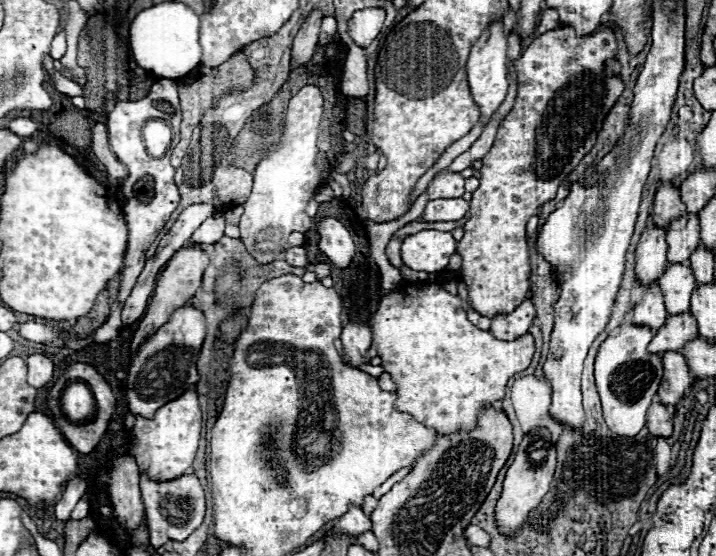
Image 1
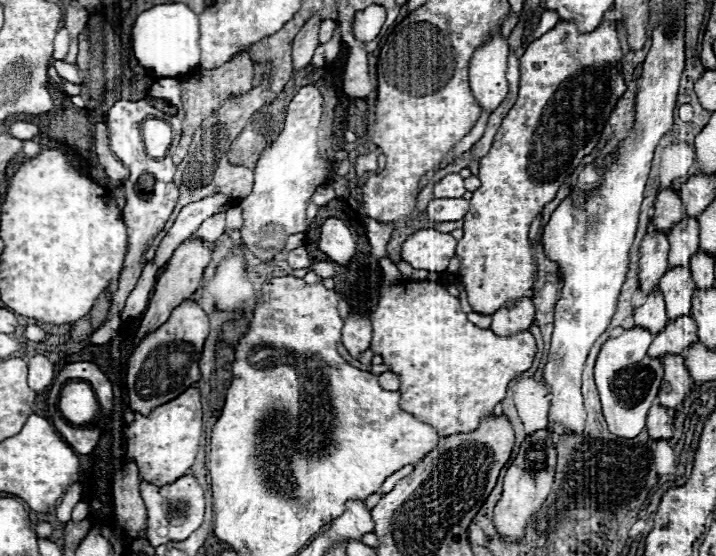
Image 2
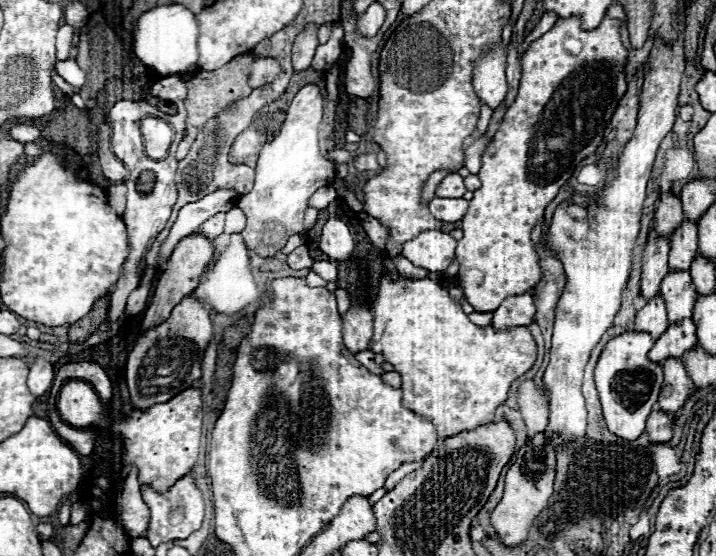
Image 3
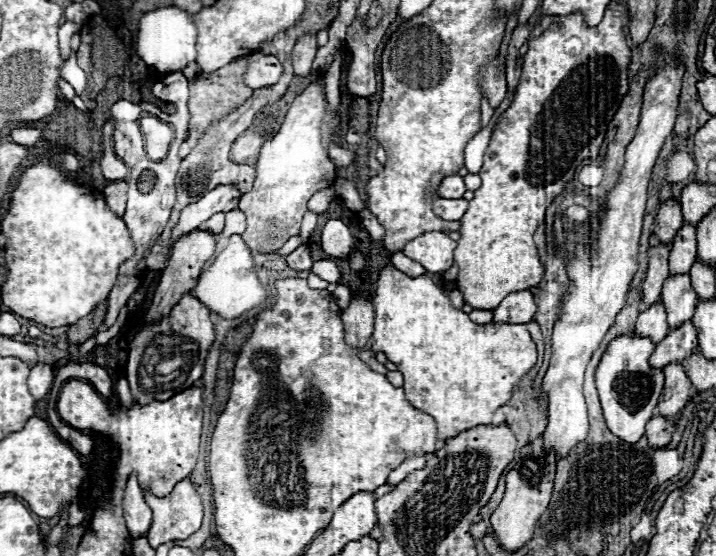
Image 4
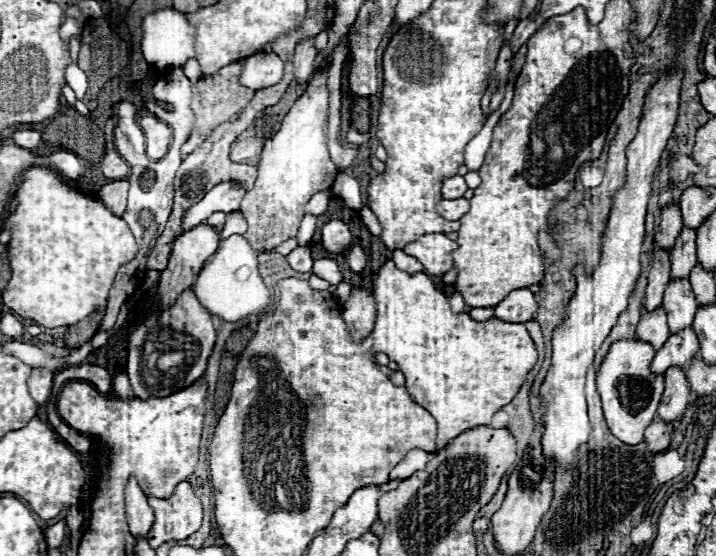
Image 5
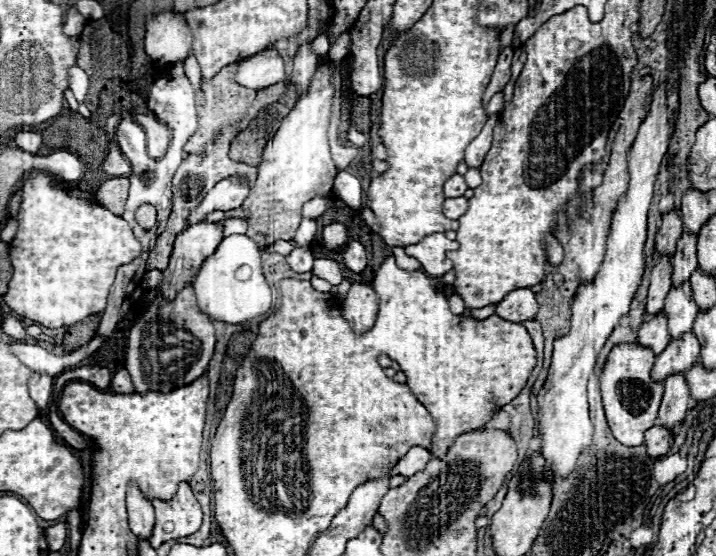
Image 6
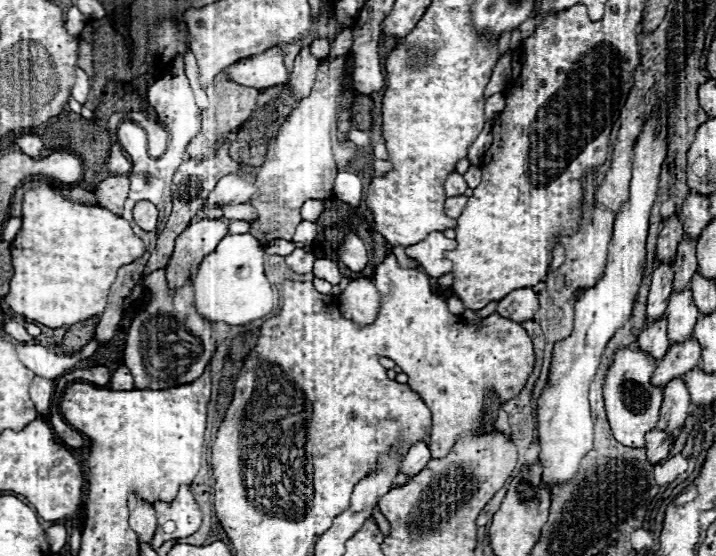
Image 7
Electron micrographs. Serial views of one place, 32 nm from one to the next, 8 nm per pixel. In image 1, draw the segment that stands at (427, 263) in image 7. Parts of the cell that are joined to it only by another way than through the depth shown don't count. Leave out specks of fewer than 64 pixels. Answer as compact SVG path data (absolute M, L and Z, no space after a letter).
M422 230L402 240L402 260L416 272L440 272L448 266L448 258L456 250L450 232Z

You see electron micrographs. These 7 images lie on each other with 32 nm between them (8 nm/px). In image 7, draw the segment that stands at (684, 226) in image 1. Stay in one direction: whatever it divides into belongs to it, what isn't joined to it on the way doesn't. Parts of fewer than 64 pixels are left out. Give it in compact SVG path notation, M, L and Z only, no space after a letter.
M684 236L678 244L678 252L676 252L676 258L672 262L674 266L674 290L684 290L694 272L698 270L698 262L696 262L696 240Z

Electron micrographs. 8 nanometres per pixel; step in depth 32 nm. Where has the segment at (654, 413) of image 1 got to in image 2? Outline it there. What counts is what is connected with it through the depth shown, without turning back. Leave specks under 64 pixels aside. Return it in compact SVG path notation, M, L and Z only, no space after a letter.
M652 404L648 410L646 430L654 440L668 440L672 436L672 412L660 408L660 404Z

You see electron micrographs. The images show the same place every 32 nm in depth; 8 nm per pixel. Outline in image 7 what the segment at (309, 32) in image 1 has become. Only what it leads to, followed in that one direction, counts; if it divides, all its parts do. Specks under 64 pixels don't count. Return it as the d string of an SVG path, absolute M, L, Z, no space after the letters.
M304 46L300 50L300 54L296 56L294 70L292 70L290 82L288 82L292 86L292 92L294 92L296 100L302 100L304 96L310 94L312 84L314 84L314 78L316 78L318 64L320 64L320 60L310 54L310 48L308 46Z

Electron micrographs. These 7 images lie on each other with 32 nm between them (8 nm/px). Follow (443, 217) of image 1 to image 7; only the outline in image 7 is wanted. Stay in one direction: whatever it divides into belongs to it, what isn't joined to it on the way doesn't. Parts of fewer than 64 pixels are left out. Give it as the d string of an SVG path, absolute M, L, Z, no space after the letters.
M452 196L452 198L446 198L446 204L444 204L444 212L446 212L446 216L450 216L450 218L456 218L456 216L460 216L462 212L464 212L464 208L466 208L466 196Z

